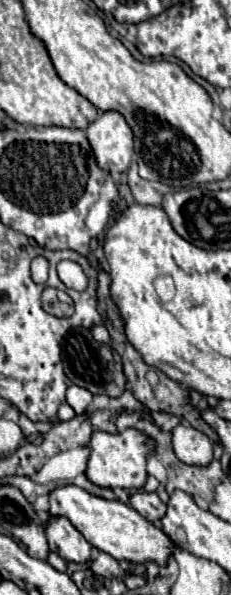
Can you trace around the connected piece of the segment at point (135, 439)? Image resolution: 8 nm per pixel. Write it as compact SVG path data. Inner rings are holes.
M125 430L119 434L107 434L107 432L93 432L91 440L87 444L89 448L89 460L85 476L103 488L125 488L125 490L141 490L147 478L147 454L153 450L153 442L141 434L139 430Z

